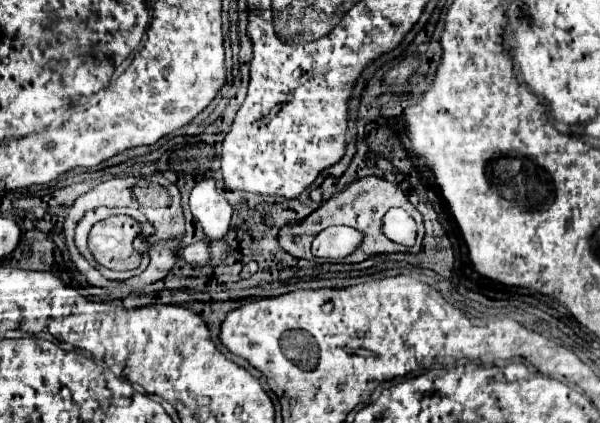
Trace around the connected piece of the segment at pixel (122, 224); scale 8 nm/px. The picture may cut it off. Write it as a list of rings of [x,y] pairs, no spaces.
[[[112,215],[107,220],[97,222],[89,234],[89,250],[93,252],[95,260],[111,270],[133,270],[141,264],[143,252],[133,248],[133,240],[139,236],[141,226],[139,222],[127,215]]]

